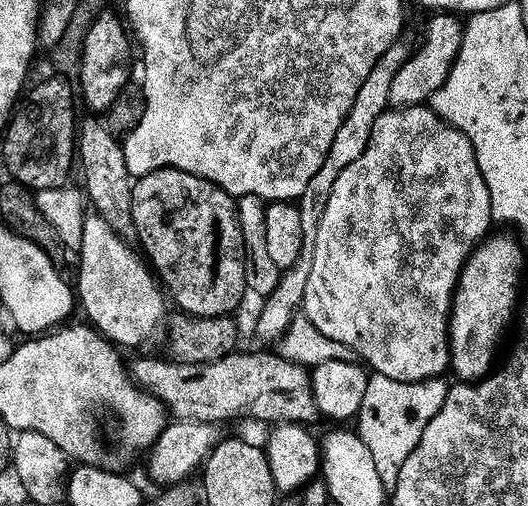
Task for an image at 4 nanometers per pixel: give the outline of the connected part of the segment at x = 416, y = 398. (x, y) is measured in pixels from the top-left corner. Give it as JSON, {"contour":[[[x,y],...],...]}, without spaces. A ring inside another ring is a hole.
{"contour":[[[375,373],[367,377],[364,400],[360,400],[356,415],[356,433],[360,440],[364,440],[364,444],[368,444],[368,452],[372,452],[376,473],[380,475],[383,486],[392,488],[396,484],[396,476],[400,476],[404,460],[412,456],[412,448],[420,444],[424,428],[428,428],[428,420],[432,420],[432,416],[440,412],[440,404],[444,404],[448,389],[446,380],[445,377],[439,376],[423,382],[405,382]]]}

